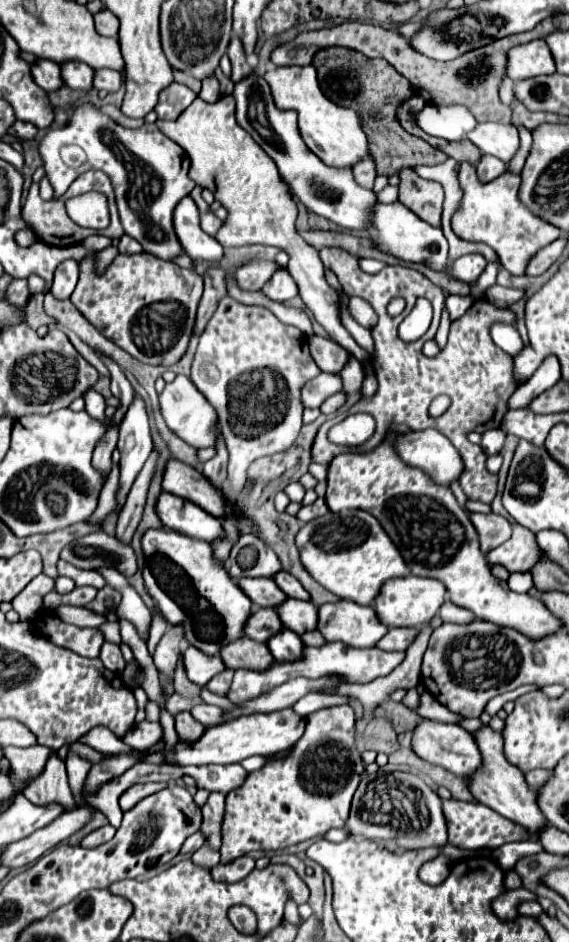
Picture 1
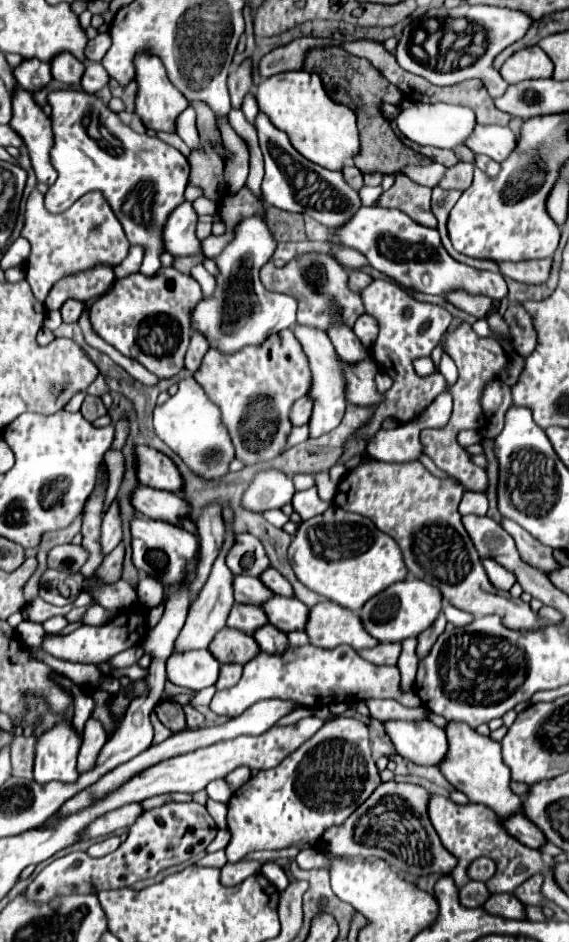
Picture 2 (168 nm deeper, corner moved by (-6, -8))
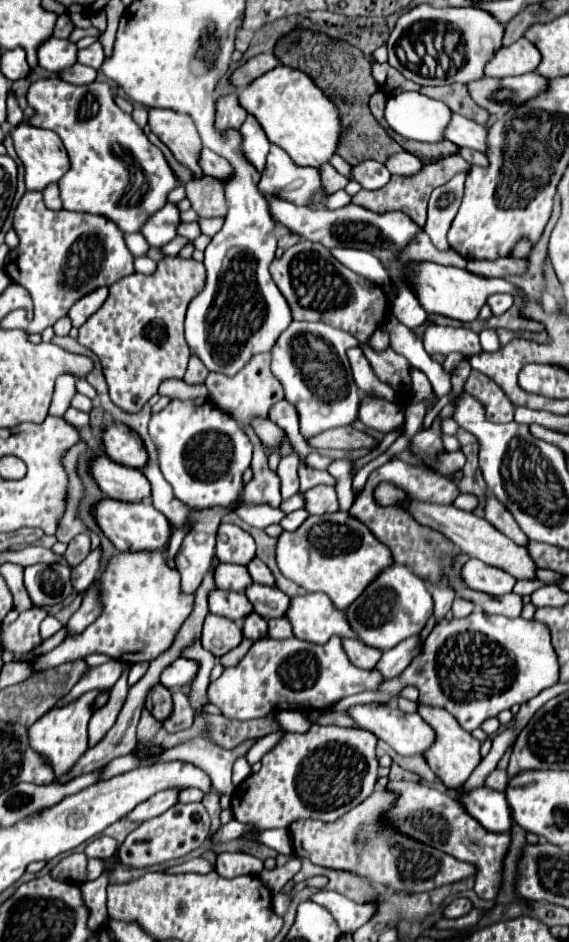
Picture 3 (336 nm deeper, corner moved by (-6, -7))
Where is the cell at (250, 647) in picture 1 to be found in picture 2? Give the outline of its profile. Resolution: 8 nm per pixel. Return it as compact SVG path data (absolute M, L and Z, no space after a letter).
M223 628L223 632L209 644L209 650L221 664L247 664L261 652L253 636L231 628Z

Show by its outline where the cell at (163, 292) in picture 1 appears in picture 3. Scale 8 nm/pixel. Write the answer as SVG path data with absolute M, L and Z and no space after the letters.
M179 255L163 257L155 273L133 273L113 283L103 307L79 327L77 341L99 357L109 397L119 409L137 413L135 397L147 403L165 379L181 379L185 375L191 351L183 339L183 319L187 305L203 287L203 263Z

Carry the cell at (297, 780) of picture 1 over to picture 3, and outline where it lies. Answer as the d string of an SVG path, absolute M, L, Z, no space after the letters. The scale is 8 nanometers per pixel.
M311 725L309 733L285 733L279 743L261 757L261 771L249 775L233 793L231 811L241 823L249 823L257 829L287 829L299 819L319 819L335 821L339 815L347 813L351 807L359 805L375 791L377 781L377 737L365 729L345 729L345 727L319 727Z

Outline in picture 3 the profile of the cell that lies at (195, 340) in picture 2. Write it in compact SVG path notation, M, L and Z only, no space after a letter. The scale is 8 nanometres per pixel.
M191 355L183 381L189 385L195 385L195 383L205 383L205 377L207 377L207 371L205 371L203 363L199 363L199 359L195 359L195 355Z

